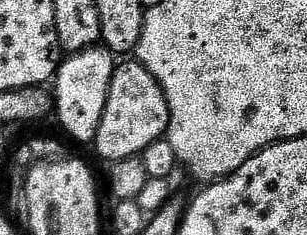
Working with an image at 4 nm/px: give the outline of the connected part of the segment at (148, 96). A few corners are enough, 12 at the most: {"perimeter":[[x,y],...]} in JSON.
{"perimeter":[[137,60],[109,75],[93,149],[137,158],[170,126],[160,84]]}

